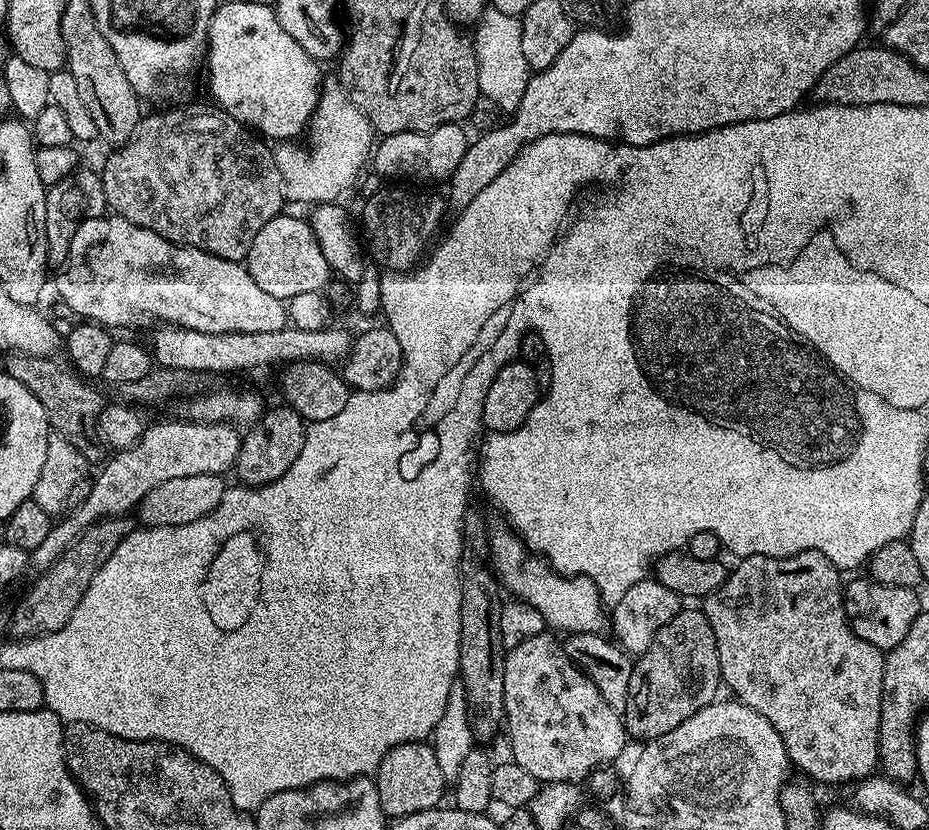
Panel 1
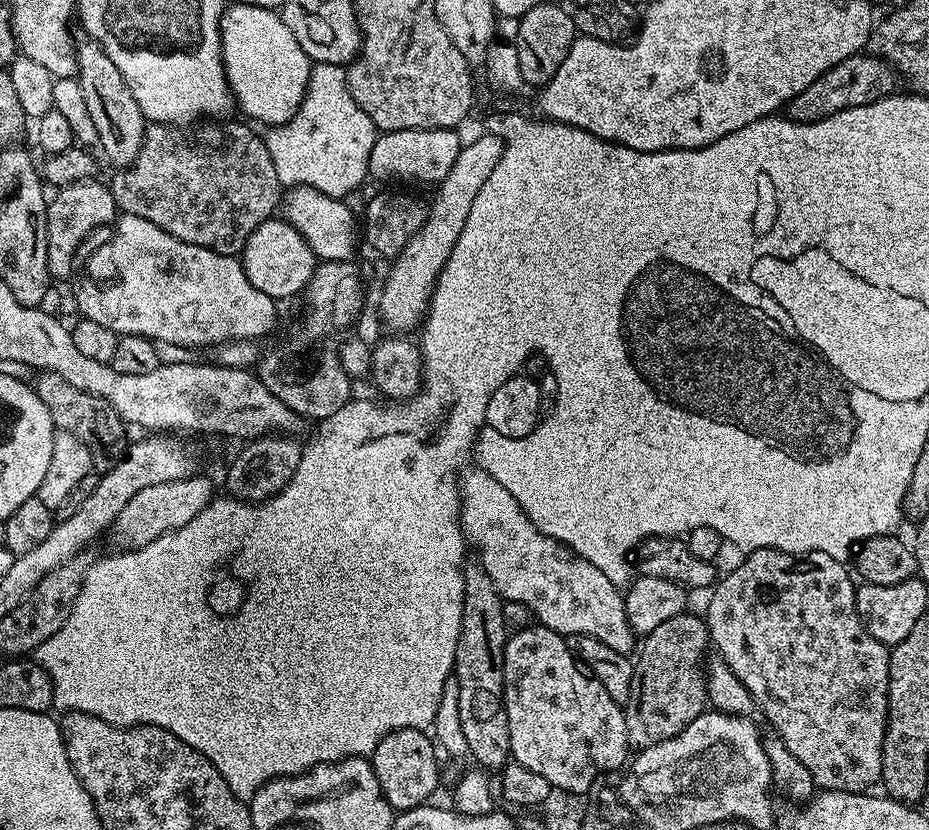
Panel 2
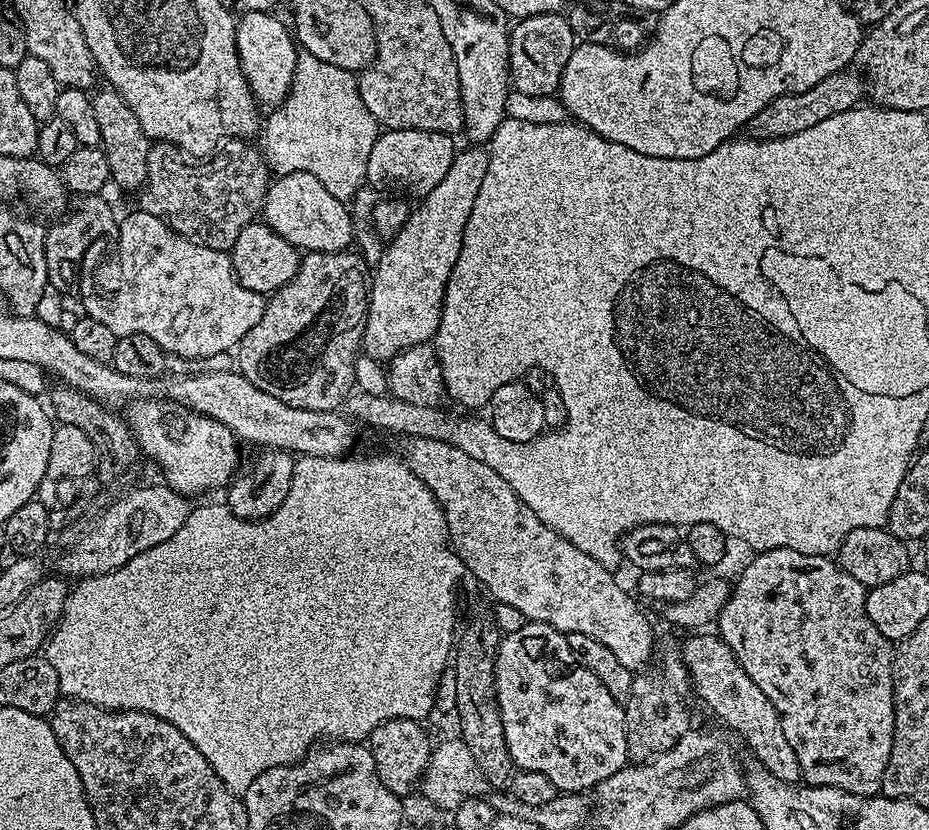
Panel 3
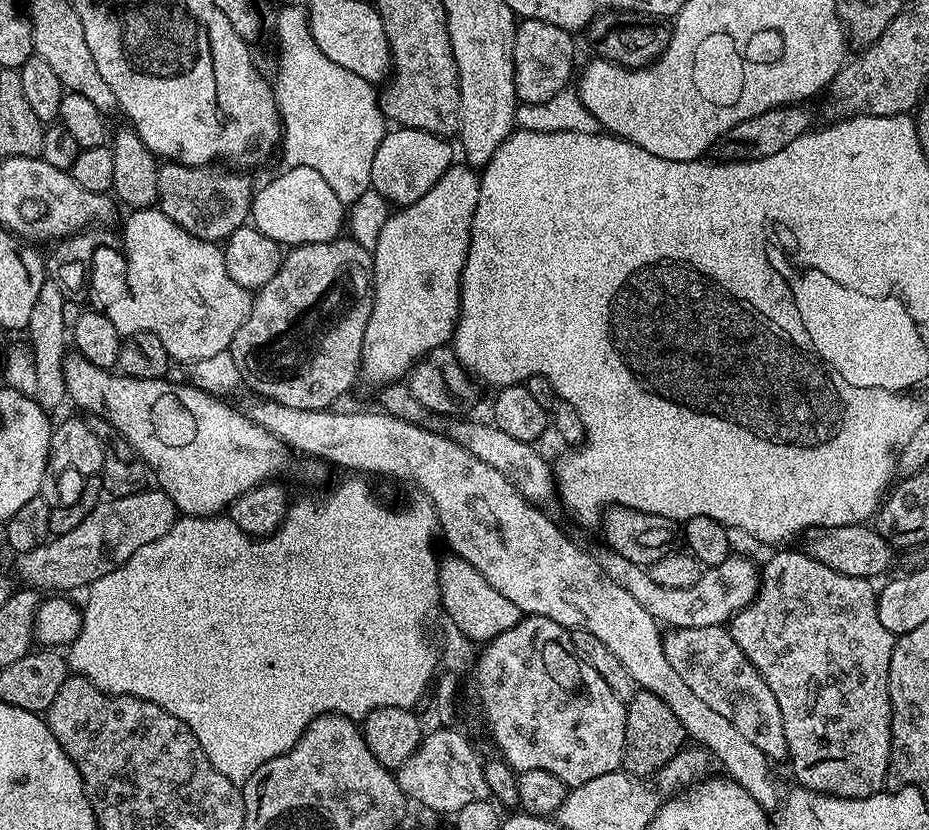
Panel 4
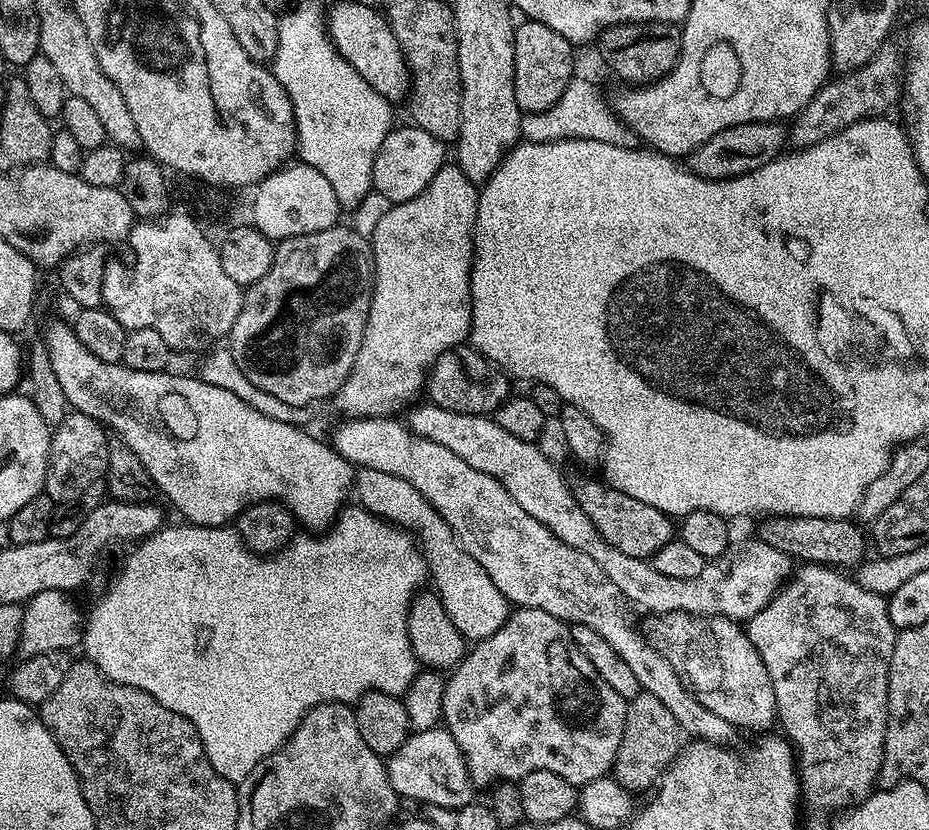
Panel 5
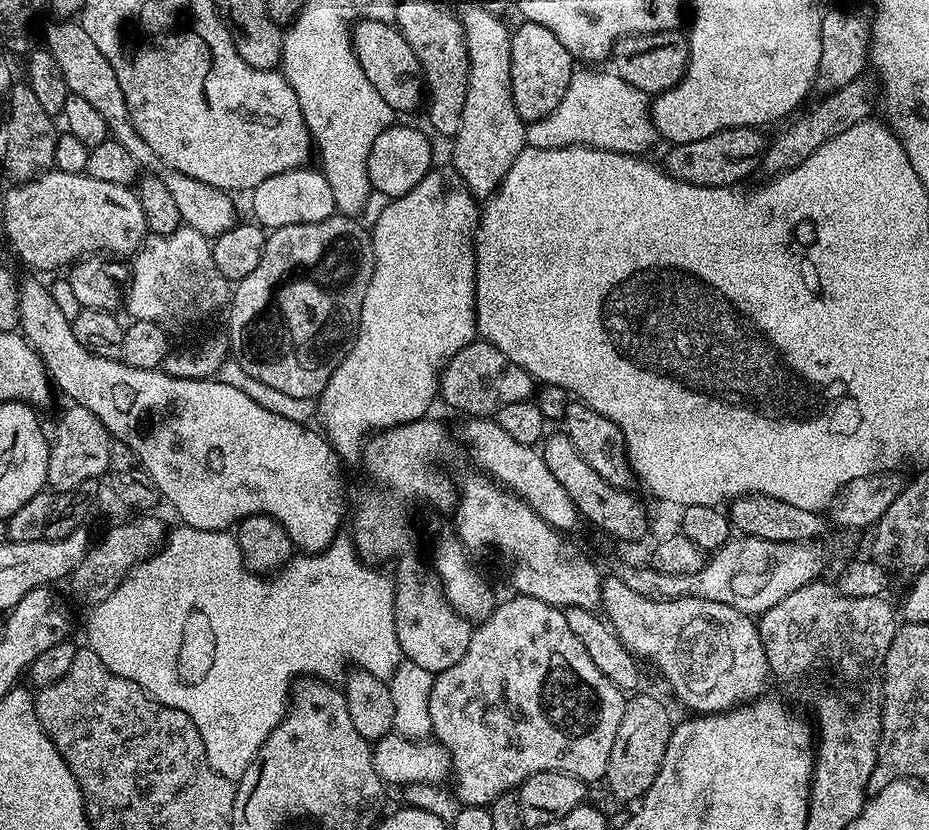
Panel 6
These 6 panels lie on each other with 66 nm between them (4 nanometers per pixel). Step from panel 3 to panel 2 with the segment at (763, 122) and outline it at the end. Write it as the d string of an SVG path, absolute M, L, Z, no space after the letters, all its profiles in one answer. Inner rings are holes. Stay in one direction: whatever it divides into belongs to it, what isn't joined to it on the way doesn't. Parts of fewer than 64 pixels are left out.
M861 54L846 58L846 62L838 62L838 66L830 66L826 74L822 74L802 94L788 101L786 105L787 119L798 122L818 122L822 118L830 118L830 114L838 114L842 110L850 110L854 106L866 106L870 102L880 100L883 96L893 95L897 91L898 76L891 64L881 60L879 56Z

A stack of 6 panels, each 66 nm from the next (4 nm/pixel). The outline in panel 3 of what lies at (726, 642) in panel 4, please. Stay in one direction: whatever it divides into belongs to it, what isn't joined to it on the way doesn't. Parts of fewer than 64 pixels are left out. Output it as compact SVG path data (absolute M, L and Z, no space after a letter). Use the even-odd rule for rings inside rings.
M708 634L689 635L692 637L684 644L684 660L682 656L682 668L684 664L689 678L692 679L693 686L696 687L697 694L700 695L701 702L726 727L733 728L748 743L749 750L756 755L753 756L755 763L760 764L766 770L770 770L770 774L774 774L774 778L782 778L782 782L801 783L802 777L798 758L794 754L794 749L790 747L790 742L786 742L786 734L782 731L782 722L778 718L778 710L774 710L774 702L770 702L770 698L766 698L766 694L762 694L762 690L758 690L758 686L754 686L754 678L750 678L750 674L746 674L746 670L742 670L738 658L734 658L734 650L730 650L730 646L726 646L726 642L721 640L719 635L704 635Z

